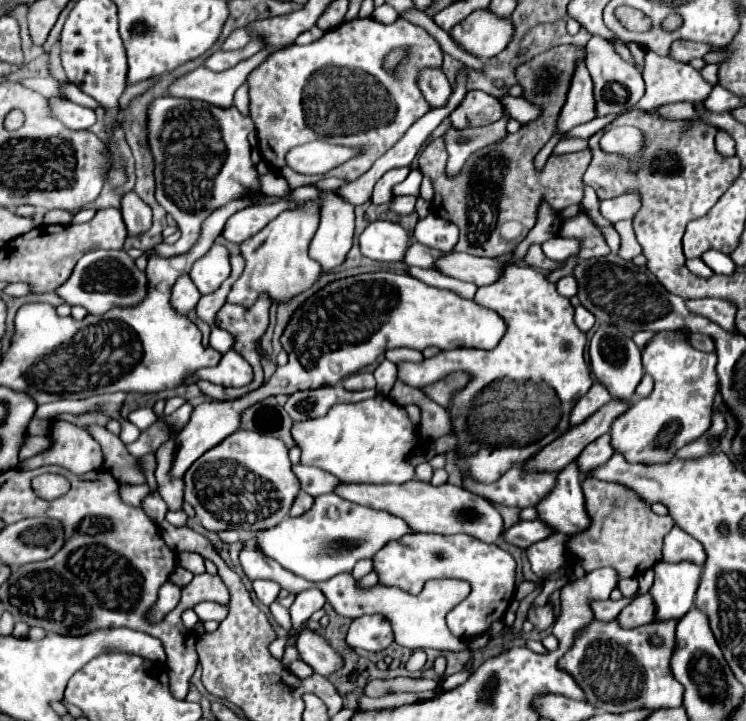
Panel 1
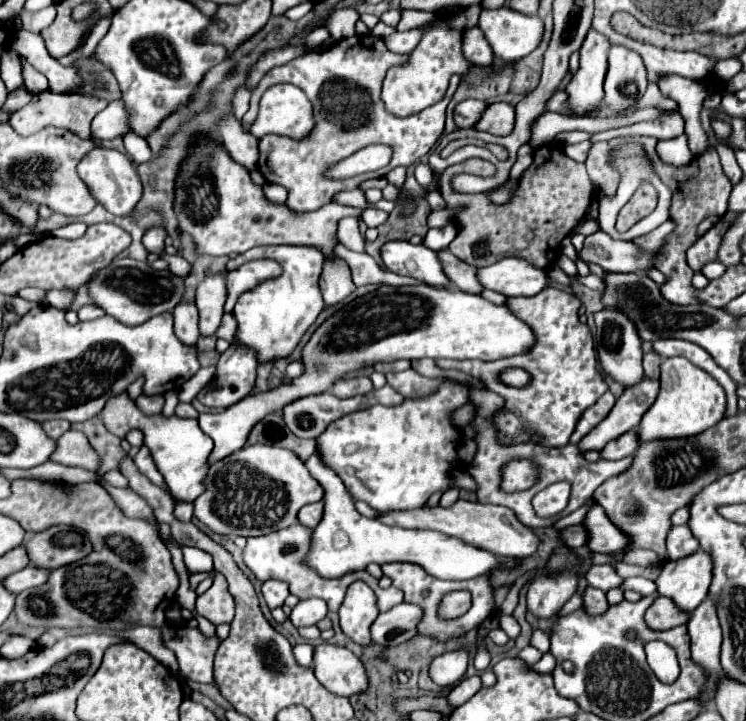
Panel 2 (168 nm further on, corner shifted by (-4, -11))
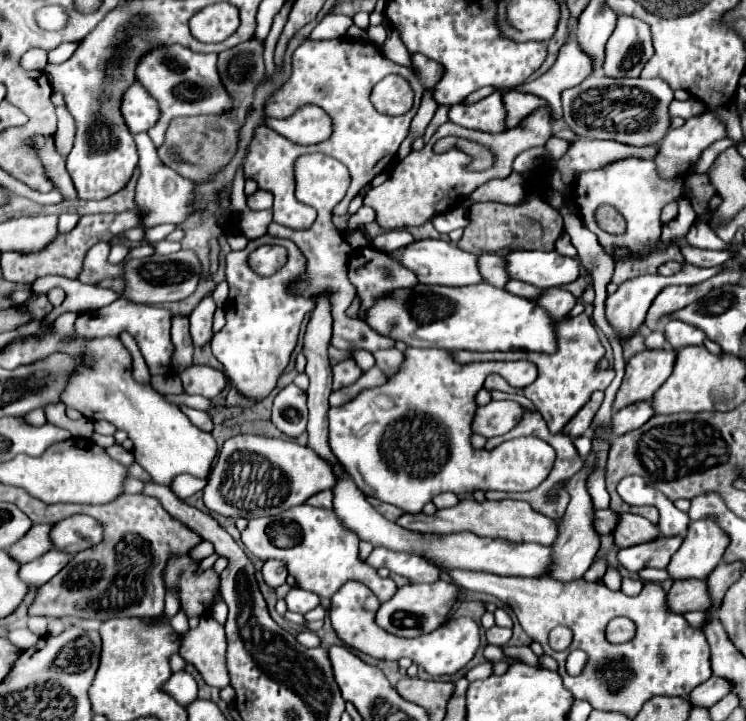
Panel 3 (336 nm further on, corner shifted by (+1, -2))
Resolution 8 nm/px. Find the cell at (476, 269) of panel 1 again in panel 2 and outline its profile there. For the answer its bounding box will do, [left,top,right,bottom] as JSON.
[476,257,548,297]

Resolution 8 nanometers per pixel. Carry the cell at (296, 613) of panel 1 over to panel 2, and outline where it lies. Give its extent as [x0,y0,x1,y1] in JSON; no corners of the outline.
[290,599,328,627]

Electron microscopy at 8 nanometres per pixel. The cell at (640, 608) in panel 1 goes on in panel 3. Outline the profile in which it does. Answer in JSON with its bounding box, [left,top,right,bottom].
[667,580,711,614]

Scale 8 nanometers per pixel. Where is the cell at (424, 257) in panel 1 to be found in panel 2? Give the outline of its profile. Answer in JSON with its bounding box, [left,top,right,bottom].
[438,249,482,293]

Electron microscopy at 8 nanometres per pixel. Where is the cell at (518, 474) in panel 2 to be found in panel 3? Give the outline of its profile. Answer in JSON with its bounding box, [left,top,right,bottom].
[329,348,555,514]

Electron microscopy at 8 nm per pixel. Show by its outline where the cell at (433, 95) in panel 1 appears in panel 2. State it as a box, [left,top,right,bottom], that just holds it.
[454,99,488,127]

